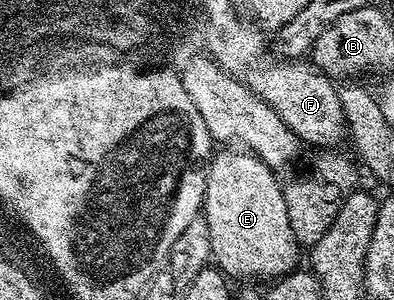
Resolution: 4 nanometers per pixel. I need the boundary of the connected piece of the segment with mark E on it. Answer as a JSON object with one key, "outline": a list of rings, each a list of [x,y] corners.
{"outline":[[[225,147],[222,153],[212,154],[208,170],[205,175],[205,204],[203,206],[203,216],[207,223],[207,235],[211,239],[211,257],[215,262],[216,268],[225,274],[226,278],[233,277],[273,277],[280,279],[286,273],[294,272],[298,268],[297,252],[299,246],[295,235],[291,231],[291,222],[287,220],[287,203],[285,202],[285,191],[282,182],[277,182],[278,174],[267,167],[267,163],[260,161],[255,154],[250,153],[240,147]]]}

